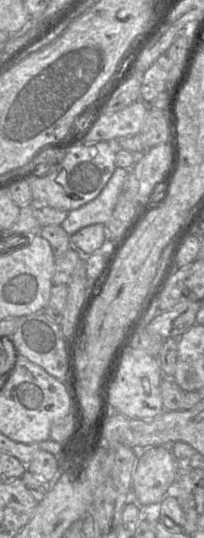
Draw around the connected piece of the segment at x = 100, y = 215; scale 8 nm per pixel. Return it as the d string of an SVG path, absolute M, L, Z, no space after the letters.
M116 167L100 194L81 207L68 211L67 218L61 223L61 227L69 235L73 235L86 226L107 223L128 174L129 169Z

